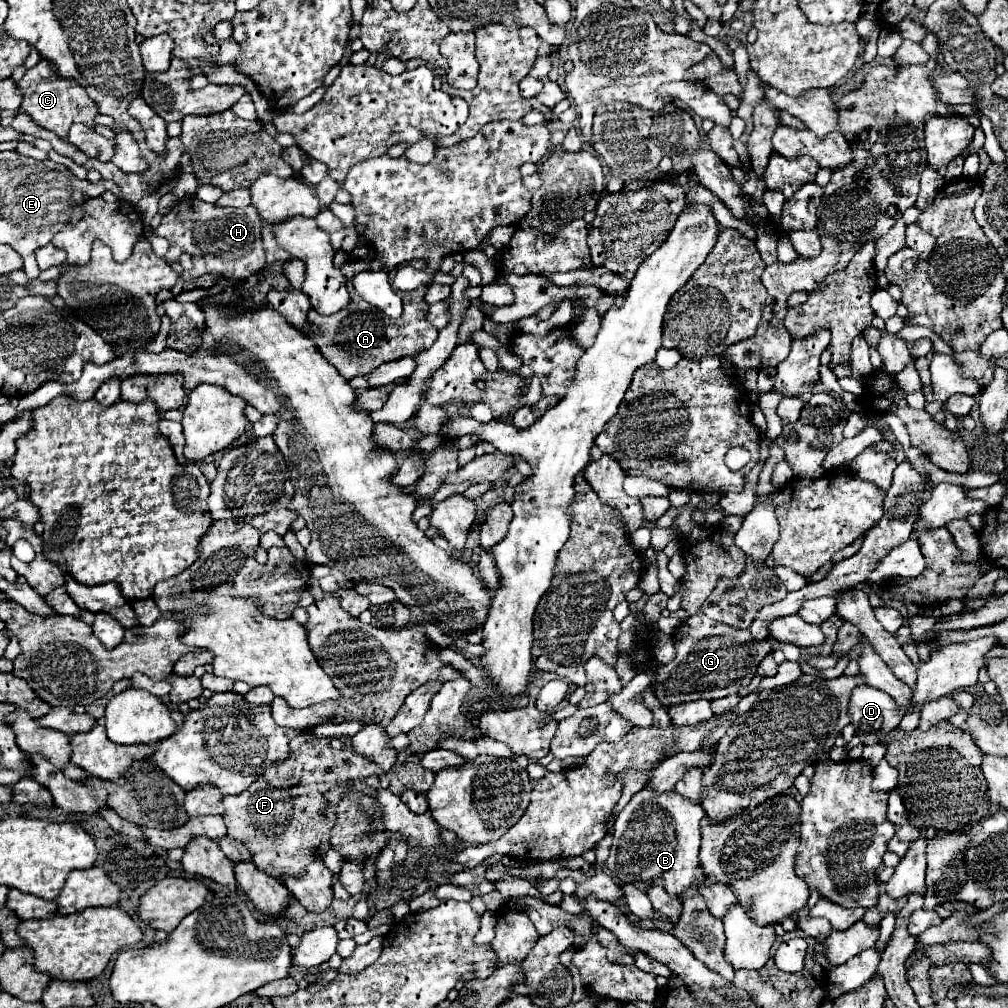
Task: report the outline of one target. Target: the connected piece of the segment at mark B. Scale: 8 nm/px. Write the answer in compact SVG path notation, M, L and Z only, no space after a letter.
M643 787L615 819L615 833L607 867L625 883L647 891L651 885L661 885L669 895L681 895L689 885L705 881L699 865L701 831L699 821L705 817L701 805L687 801L677 791L655 793L653 787Z

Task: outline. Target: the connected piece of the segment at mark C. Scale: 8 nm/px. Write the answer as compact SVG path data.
M27 69L27 73L23 75L23 79L17 85L23 91L21 111L29 113L37 125L57 133L61 139L65 139L65 135L69 133L69 127L73 123L83 123L95 128L95 117L99 115L97 103L93 103L93 99L89 99L85 87L81 87L75 79L63 79L57 75L55 69L51 69L51 73L47 77L31 81L29 69Z

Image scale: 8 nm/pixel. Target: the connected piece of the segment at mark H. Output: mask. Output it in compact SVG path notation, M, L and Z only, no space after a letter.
M197 197L181 199L175 209L163 215L161 225L155 229L155 235L165 237L169 241L167 261L179 259L183 251L189 255L211 255L219 257L221 261L207 261L211 273L221 273L223 277L231 279L245 279L255 271L265 267L265 251L261 245L261 217L253 205L233 209L233 207L219 207L203 203Z

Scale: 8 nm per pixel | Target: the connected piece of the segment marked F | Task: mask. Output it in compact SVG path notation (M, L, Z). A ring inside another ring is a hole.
M301 733L291 739L287 759L273 763L269 769L265 769L265 773L243 793L223 797L223 819L227 825L227 835L249 847L253 855L251 861L257 865L257 869L263 869L273 877L301 875L301 871L305 871L311 861L323 859L325 851L331 847L329 839L335 823L335 807L341 795L349 789L363 791L379 787L389 787L389 781L385 777L385 771L377 767L377 763L365 759L353 749L333 749L329 745L329 739L319 739L313 733Z

